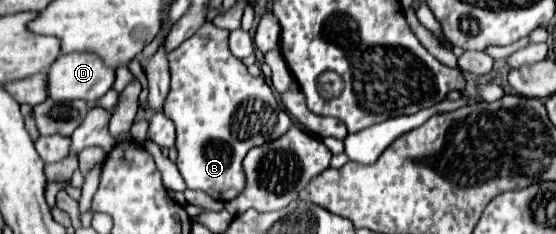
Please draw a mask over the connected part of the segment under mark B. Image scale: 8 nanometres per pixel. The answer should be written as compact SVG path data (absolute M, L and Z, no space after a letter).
M205 23L191 39L181 43L179 49L169 55L169 73L171 73L171 91L167 95L167 107L163 113L175 123L177 129L177 167L193 191L203 191L217 201L231 201L243 191L245 175L241 161L251 147L263 145L271 139L277 139L291 127L291 117L279 107L271 87L263 77L251 77L241 59L233 57L229 51L229 33L217 29L213 23Z

